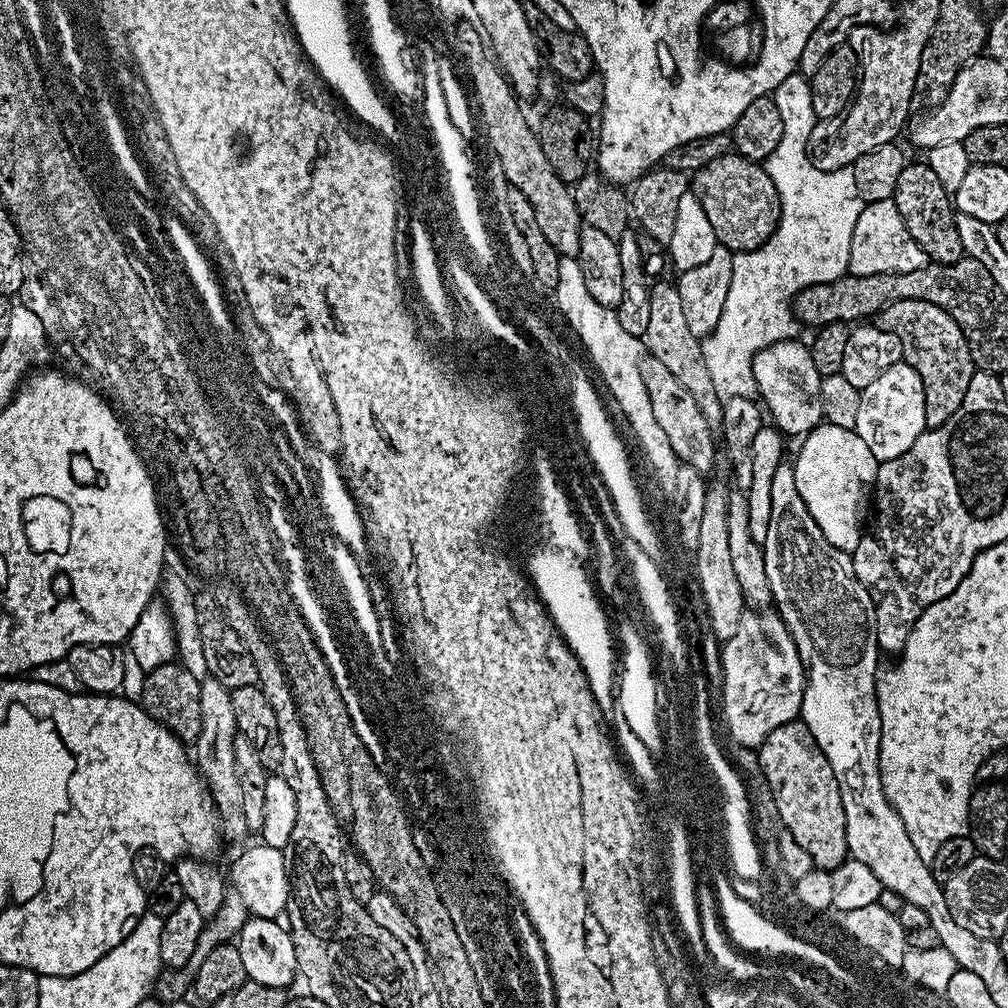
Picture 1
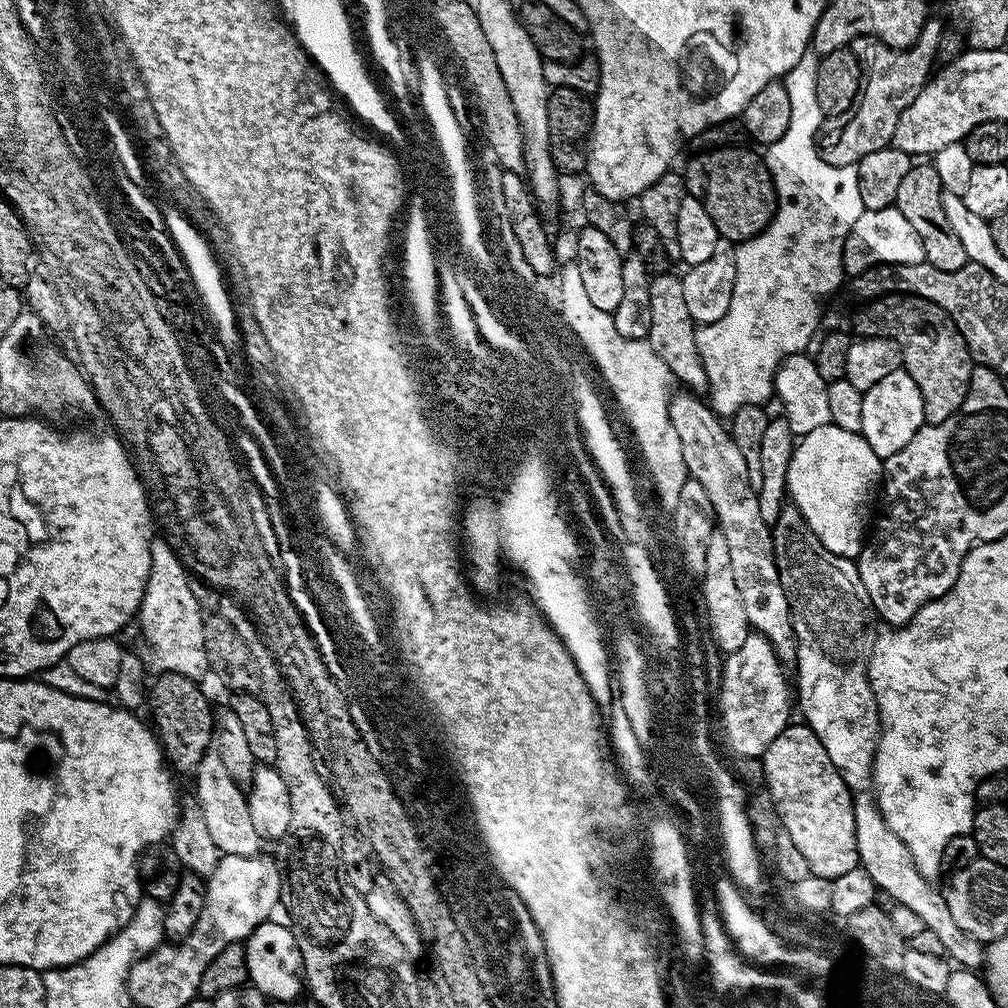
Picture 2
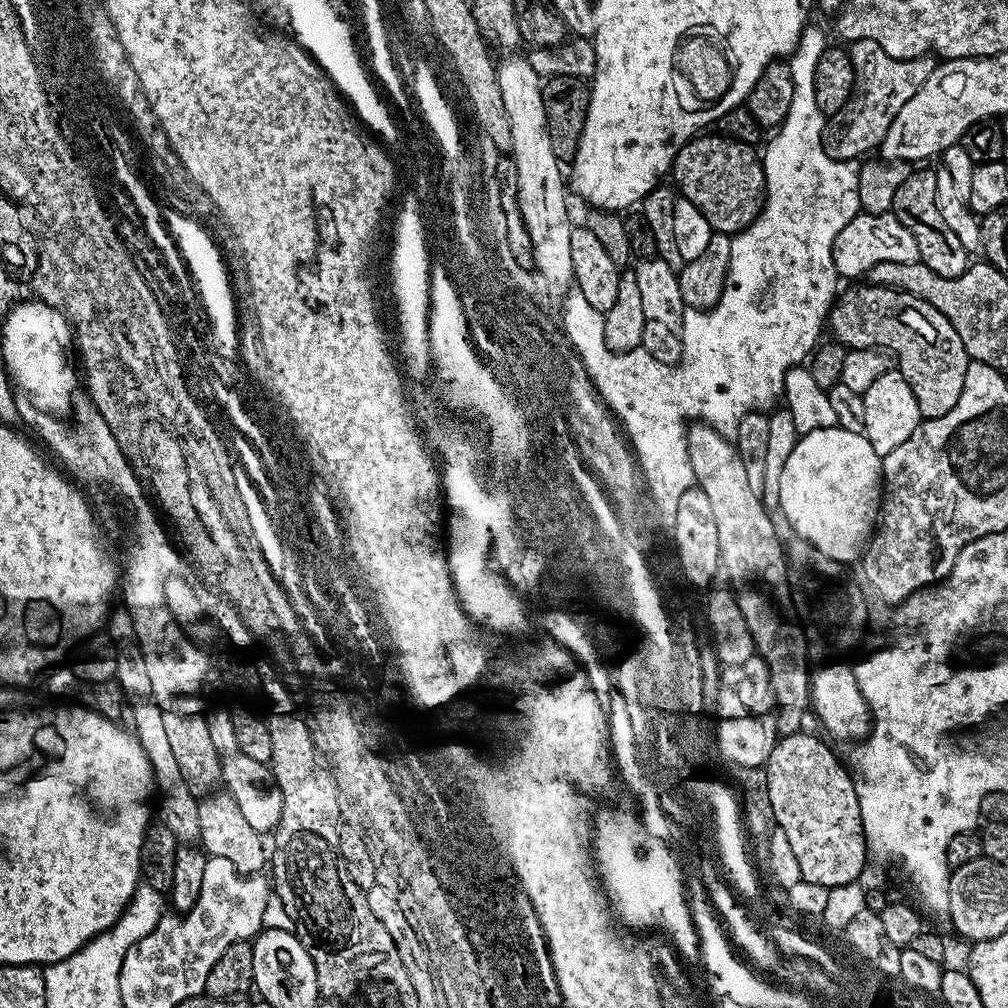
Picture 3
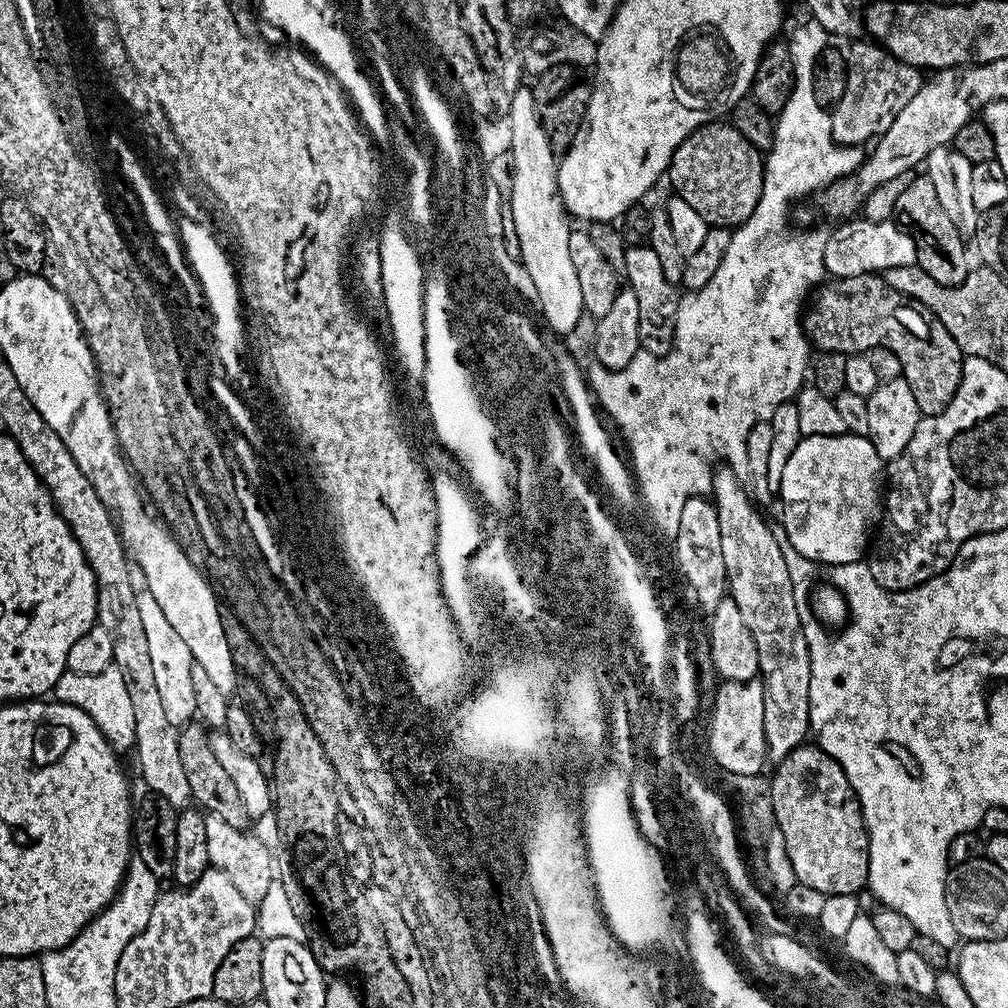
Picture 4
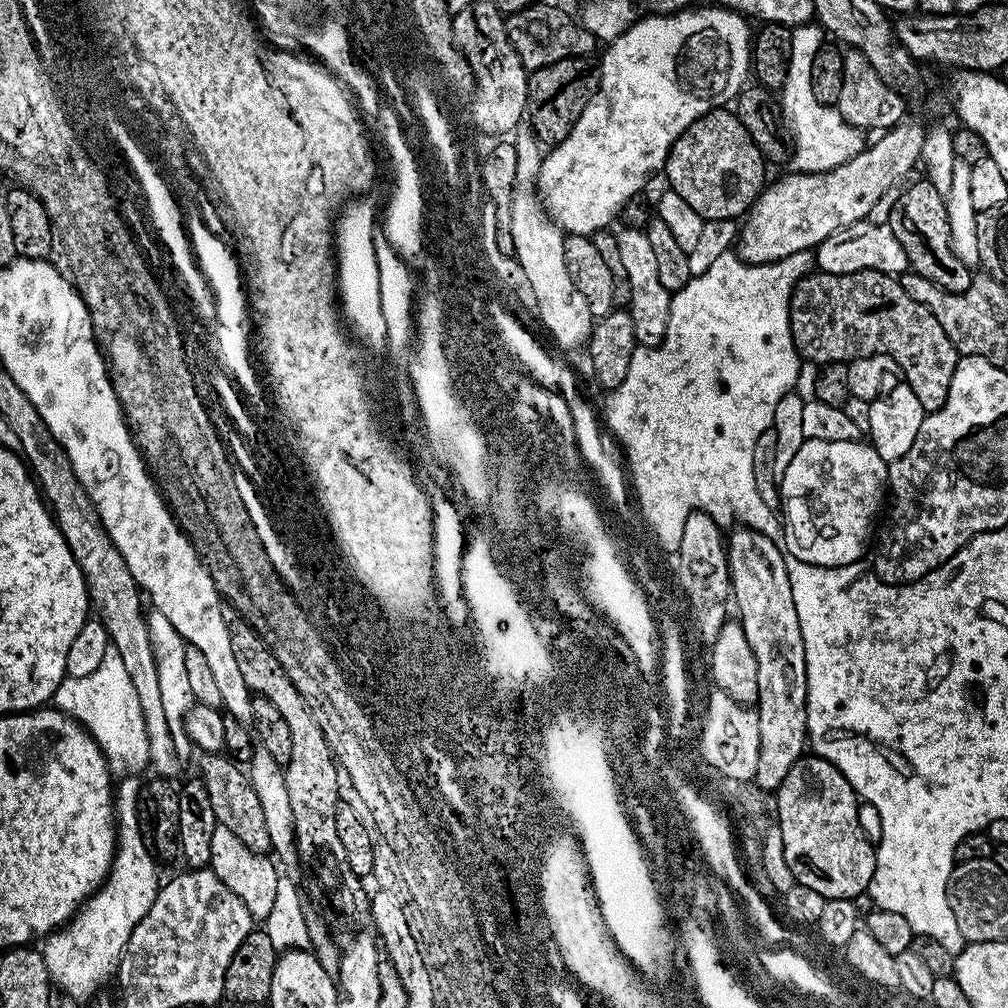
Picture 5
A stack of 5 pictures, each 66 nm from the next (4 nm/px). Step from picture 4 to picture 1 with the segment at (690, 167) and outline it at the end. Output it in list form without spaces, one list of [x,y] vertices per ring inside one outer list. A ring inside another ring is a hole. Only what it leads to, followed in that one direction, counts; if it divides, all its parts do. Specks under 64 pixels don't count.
[[[735,151],[714,162],[706,162],[702,170],[691,173],[690,191],[702,202],[710,226],[714,226],[716,243],[732,253],[749,252],[762,246],[774,234],[780,221],[780,195],[763,163],[747,160]]]

